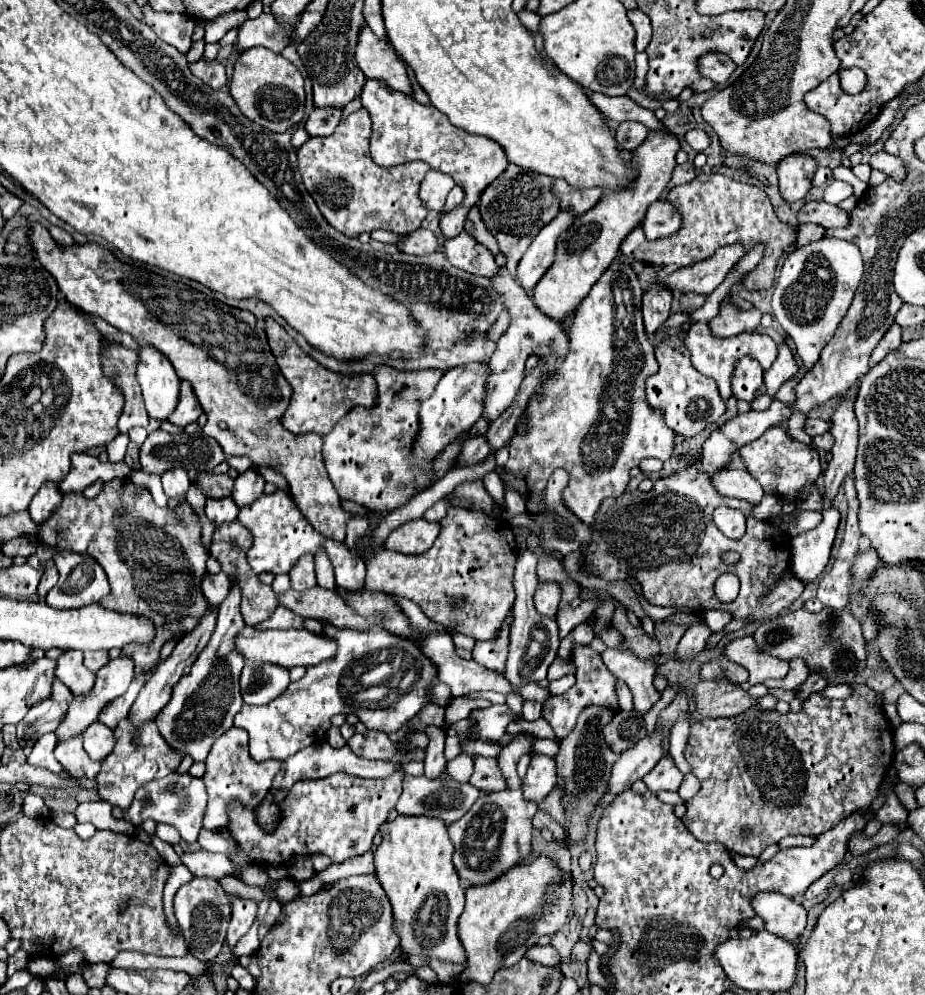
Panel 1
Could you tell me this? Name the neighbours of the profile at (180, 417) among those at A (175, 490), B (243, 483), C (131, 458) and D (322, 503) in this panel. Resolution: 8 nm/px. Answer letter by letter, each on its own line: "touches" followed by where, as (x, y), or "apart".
A: apart
B: apart
C: apart
D: touches (194, 393)

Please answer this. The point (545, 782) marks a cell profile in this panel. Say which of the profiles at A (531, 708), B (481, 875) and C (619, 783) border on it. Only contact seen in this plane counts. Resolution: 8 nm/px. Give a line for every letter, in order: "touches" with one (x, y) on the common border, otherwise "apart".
A: apart
B: touches (526, 797)
C: apart

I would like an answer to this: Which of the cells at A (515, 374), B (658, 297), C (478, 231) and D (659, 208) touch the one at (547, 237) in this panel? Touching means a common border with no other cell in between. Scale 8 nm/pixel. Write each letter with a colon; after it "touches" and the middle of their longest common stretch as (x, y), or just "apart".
A: touches (522, 286)
B: apart
C: apart
D: apart

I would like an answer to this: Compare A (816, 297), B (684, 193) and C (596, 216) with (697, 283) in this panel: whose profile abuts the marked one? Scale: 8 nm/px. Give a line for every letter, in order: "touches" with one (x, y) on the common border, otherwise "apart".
A: apart
B: touches (715, 252)
C: apart

